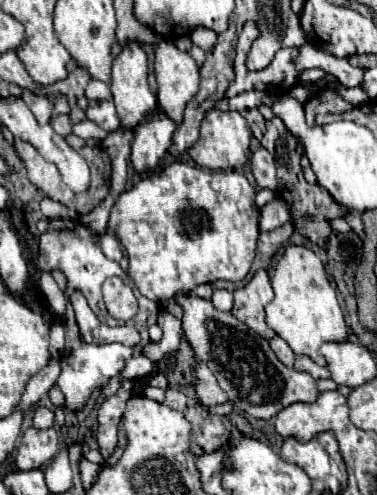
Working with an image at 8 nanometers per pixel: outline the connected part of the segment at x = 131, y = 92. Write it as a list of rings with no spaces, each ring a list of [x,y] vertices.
[[[130,43],[122,49],[122,53],[114,59],[112,65],[112,81],[110,81],[110,89],[114,95],[114,103],[116,103],[116,111],[122,119],[122,125],[138,125],[146,115],[150,115],[158,101],[156,95],[150,91],[148,87],[148,63],[146,63],[146,53],[142,51],[142,47],[138,43]]]

